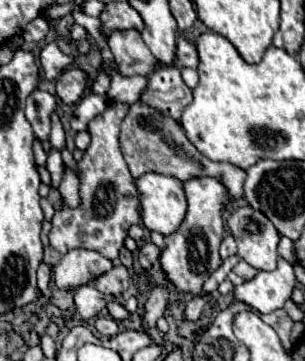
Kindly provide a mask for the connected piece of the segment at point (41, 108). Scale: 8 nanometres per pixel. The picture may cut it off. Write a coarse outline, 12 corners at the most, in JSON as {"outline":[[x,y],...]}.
{"outline":[[41,89],[27,97],[25,117],[45,141],[51,131],[55,97]]}

